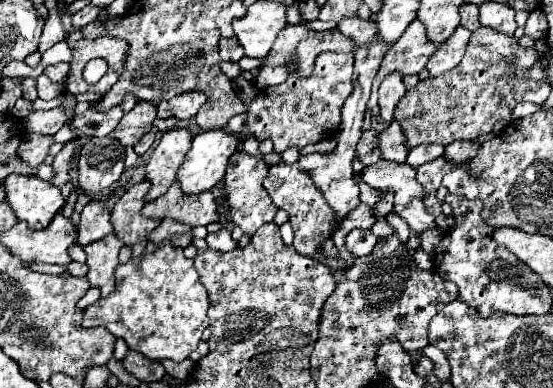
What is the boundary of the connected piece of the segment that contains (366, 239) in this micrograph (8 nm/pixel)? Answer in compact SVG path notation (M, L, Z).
M355 228L351 230L347 236L345 236L345 248L351 252L353 258L359 258L359 256L367 256L371 254L373 246L377 244L377 236L371 234L371 230L361 230L361 228Z

